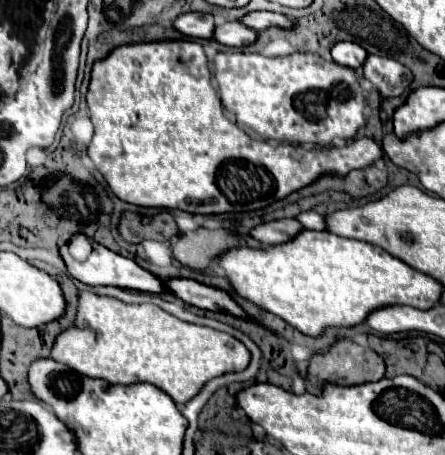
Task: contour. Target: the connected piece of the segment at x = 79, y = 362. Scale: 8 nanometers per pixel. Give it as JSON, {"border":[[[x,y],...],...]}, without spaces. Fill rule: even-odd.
{"border":[[[82,291],[78,295],[78,315],[76,315],[76,325],[64,329],[50,351],[50,357],[54,361],[60,361],[68,365],[70,369],[96,377],[96,379],[106,379],[108,383],[152,383],[164,393],[168,393],[176,405],[184,405],[190,401],[198,389],[228,371],[242,371],[250,363],[250,351],[232,335],[202,327],[202,325],[192,325],[186,321],[180,321],[178,317],[166,313],[164,309],[152,305],[152,303],[142,303],[142,305],[128,305],[118,299],[110,297],[100,297],[88,291]]]}

